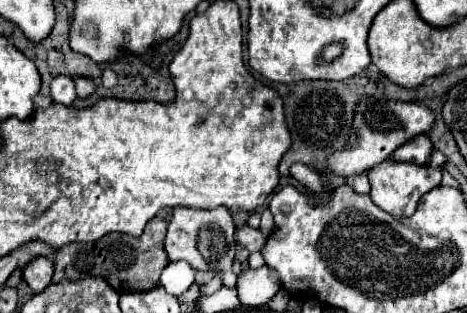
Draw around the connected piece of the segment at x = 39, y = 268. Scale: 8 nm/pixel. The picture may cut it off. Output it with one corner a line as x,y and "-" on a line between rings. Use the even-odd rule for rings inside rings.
33,258
33,262
29,262
23,268
23,280
29,284
33,294
43,292
53,278
53,262
49,258

